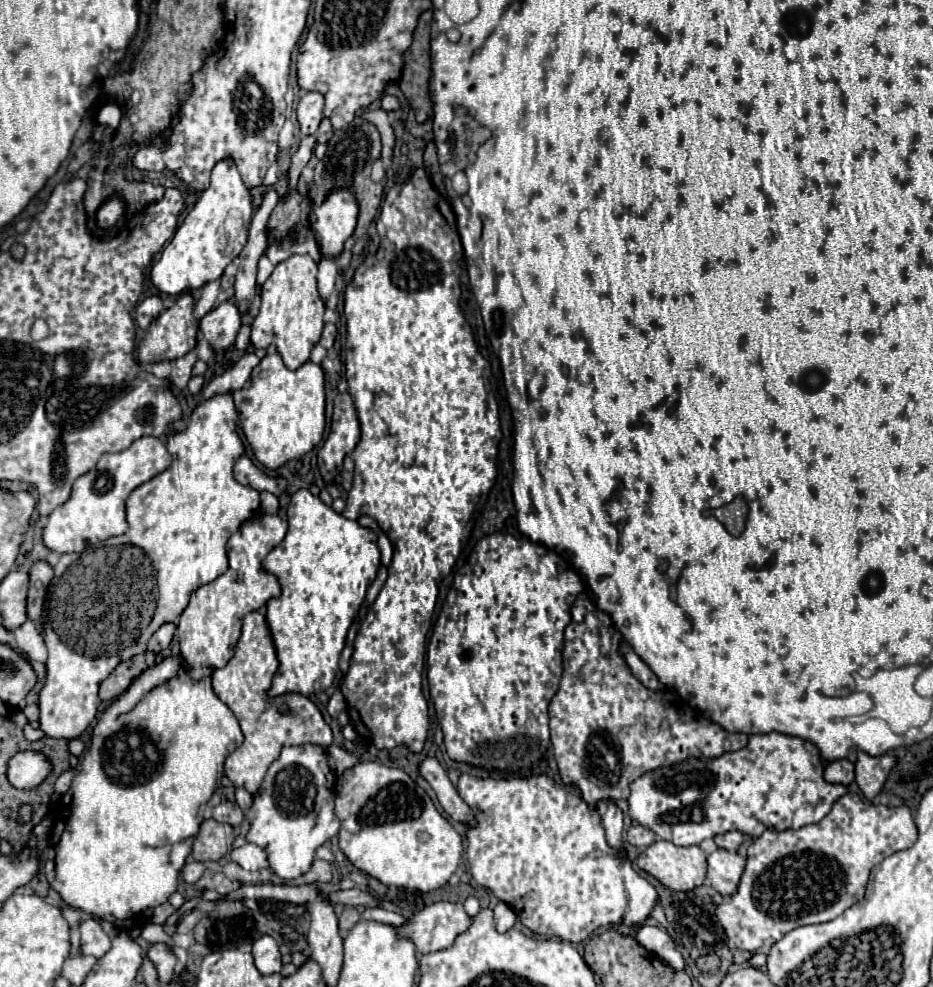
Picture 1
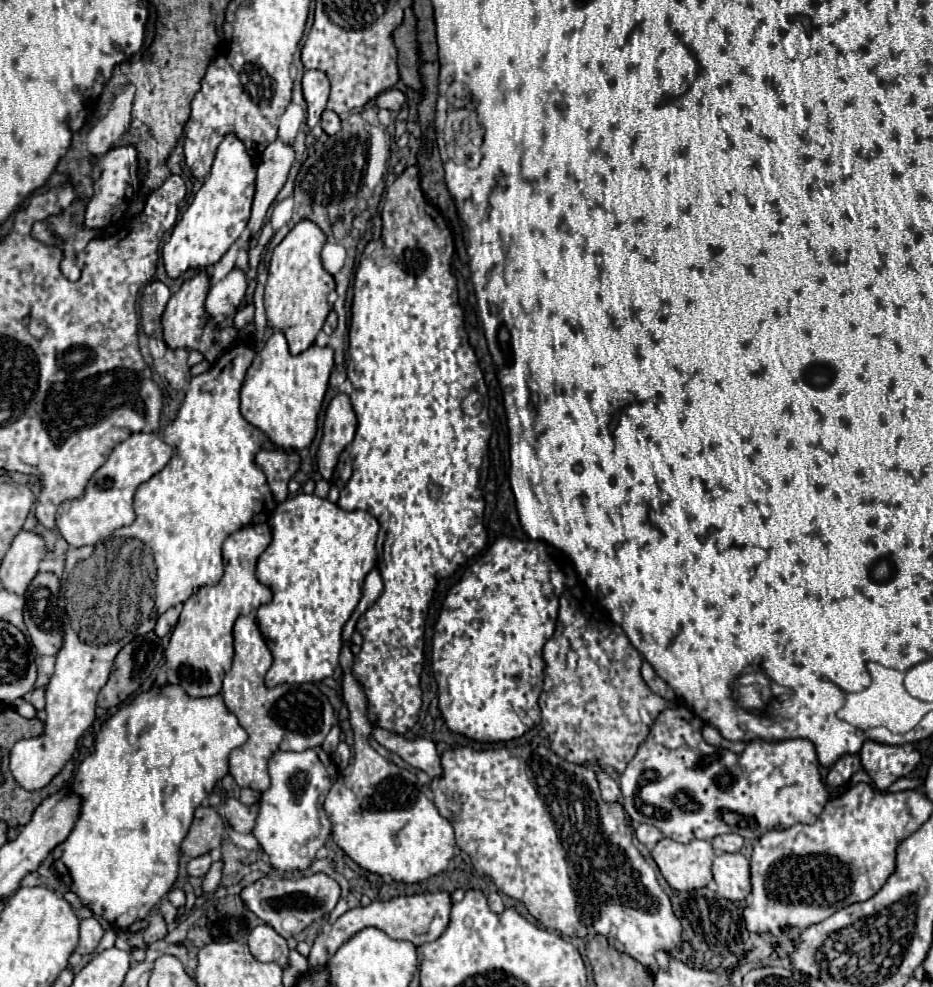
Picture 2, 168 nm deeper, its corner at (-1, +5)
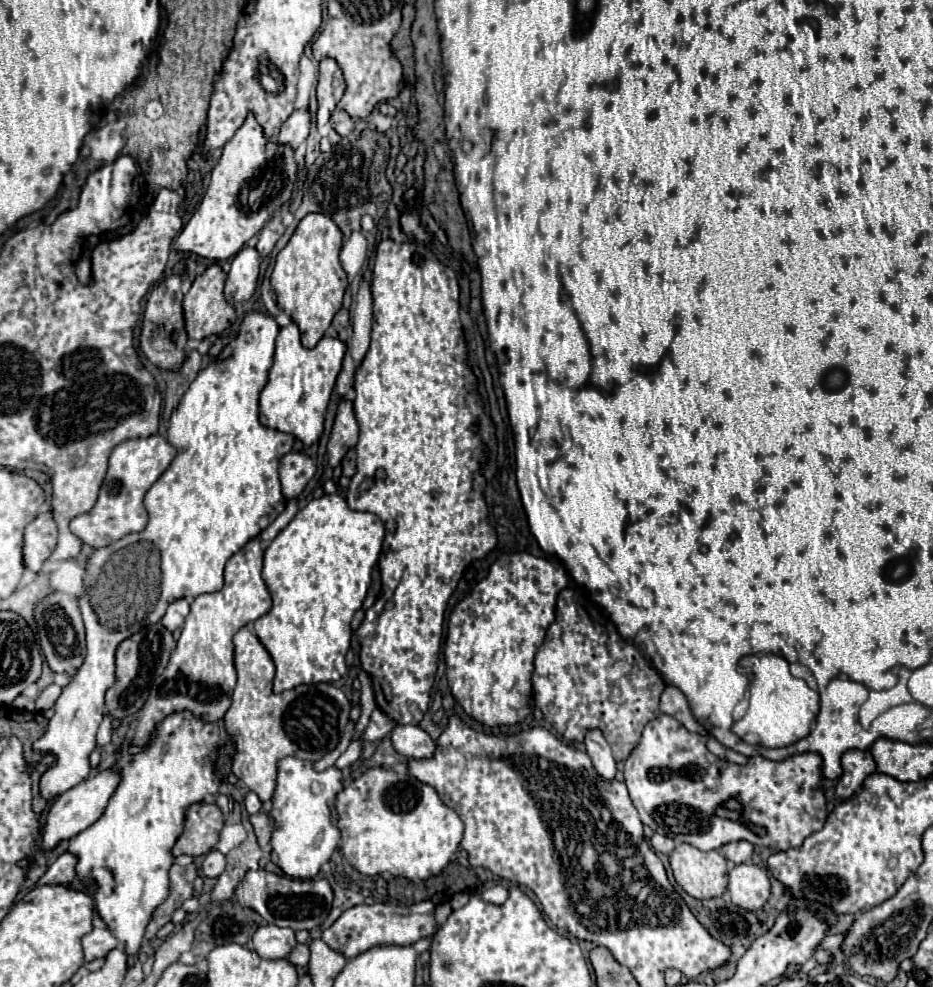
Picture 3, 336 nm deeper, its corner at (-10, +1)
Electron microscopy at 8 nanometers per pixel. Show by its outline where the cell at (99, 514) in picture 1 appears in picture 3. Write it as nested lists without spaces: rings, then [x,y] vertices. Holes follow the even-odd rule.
[[[154,434],[148,438],[132,438],[118,444],[110,454],[108,474],[100,488],[96,506],[90,512],[80,514],[70,522],[72,534],[76,534],[84,544],[92,548],[102,548],[120,540],[130,532],[142,532],[148,522],[148,514],[142,504],[144,494],[164,474],[164,470],[174,460],[176,452],[178,450],[160,434]],[[124,502],[126,502],[126,518],[124,518]]]

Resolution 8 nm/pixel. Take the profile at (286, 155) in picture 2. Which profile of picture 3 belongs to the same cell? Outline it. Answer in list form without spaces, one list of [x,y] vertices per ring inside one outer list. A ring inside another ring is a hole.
[[[294,112],[282,124],[282,130],[280,130],[280,136],[278,136],[278,144],[290,146],[292,150],[296,150],[308,138],[308,130],[310,130],[308,112]]]

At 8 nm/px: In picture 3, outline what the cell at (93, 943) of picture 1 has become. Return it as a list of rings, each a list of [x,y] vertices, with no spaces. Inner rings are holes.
[[[94,928],[90,934],[86,934],[82,938],[82,948],[84,948],[86,962],[92,962],[94,958],[106,956],[116,946],[118,946],[118,940],[106,928]]]

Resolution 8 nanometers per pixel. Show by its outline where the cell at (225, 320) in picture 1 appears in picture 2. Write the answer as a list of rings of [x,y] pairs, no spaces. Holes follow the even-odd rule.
[[[233,268],[223,280],[219,280],[215,286],[211,286],[207,300],[205,300],[205,308],[211,316],[215,318],[225,318],[229,314],[233,314],[239,304],[245,298],[245,290],[247,290],[247,276],[241,268]]]

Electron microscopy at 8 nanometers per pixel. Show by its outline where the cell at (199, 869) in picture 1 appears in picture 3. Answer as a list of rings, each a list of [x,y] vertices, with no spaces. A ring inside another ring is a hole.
[[[212,850],[212,852],[206,854],[206,858],[202,862],[202,876],[206,876],[206,878],[218,878],[224,872],[224,866],[226,866],[224,854],[218,852],[218,850]]]

